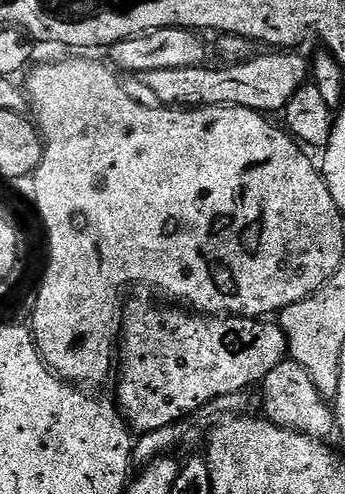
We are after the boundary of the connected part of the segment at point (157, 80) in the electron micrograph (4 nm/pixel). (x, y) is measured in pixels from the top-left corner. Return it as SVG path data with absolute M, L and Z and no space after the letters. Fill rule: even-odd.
M276 49L271 53L264 53L268 55L256 55L253 59L245 58L243 61L236 61L233 67L208 67L209 65L201 65L199 67L187 67L186 69L162 69L161 71L151 71L146 73L142 77L142 83L146 90L152 94L151 102L153 104L170 107L173 109L195 109L198 107L245 107L251 111L258 111L261 113L270 113L268 111L276 111L276 113L283 112L284 108L287 107L290 97L294 97L294 93L298 93L298 89L302 89L309 82L310 79L310 63L307 58L305 60L300 56L301 52L296 49Z

